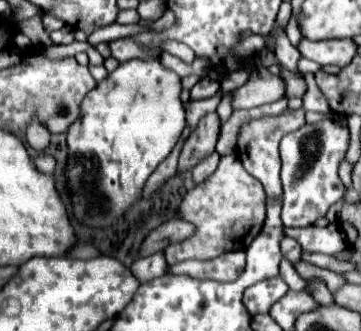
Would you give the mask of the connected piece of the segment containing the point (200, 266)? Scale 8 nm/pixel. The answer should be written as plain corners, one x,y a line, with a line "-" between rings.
234,251
228,255
220,255
208,261
182,261
168,269
168,273
190,275
196,279
216,279
216,281
234,281
240,271
246,267
246,253

